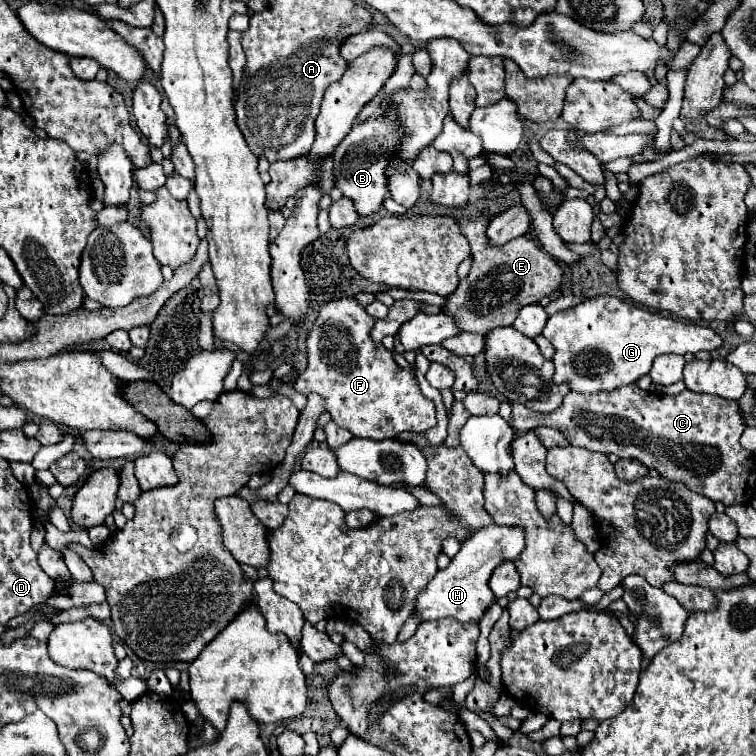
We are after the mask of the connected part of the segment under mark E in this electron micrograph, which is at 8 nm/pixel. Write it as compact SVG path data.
M475 218L461 222L461 232L471 244L473 252L473 264L471 272L465 280L459 282L459 288L447 296L447 304L443 306L445 314L453 314L457 318L457 326L463 332L477 332L487 334L493 328L499 326L511 326L517 312L537 302L543 296L549 296L555 292L561 284L563 270L549 254L545 254L535 240L529 236L521 236L511 240L505 246L489 246L485 230L489 220L487 218Z

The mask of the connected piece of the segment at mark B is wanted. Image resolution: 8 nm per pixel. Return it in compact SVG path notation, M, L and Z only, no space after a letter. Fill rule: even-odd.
M371 118L361 124L357 124L343 142L333 152L333 176L335 186L343 192L345 198L349 198L357 206L359 216L373 216L383 200L387 198L387 180L385 180L385 166L389 164L389 156L393 154L393 148L399 146L399 140L403 134L397 128L399 122L393 122L393 118Z

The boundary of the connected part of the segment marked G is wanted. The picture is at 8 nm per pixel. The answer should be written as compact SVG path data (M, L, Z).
M595 296L589 300L583 300L563 312L553 314L547 320L547 326L543 330L543 336L555 346L555 356L553 356L553 364L555 364L555 374L553 374L553 382L555 384L569 384L569 388L573 392L601 392L601 390L615 390L619 386L627 386L627 384L635 384L641 376L649 374L653 360L661 354L695 354L699 350L707 350L713 352L717 348L723 346L721 336L701 324L695 322L685 322L685 320L675 320L669 316L661 316L655 312L649 312L647 308L639 308L631 302L625 302L617 296Z

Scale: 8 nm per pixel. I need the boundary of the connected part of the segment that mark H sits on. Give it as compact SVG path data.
M485 526L477 530L473 536L461 544L461 550L451 558L451 564L445 570L439 570L435 578L425 586L425 590L417 596L417 606L413 614L419 622L439 620L439 618L455 618L459 622L481 620L487 606L495 602L493 592L489 590L491 572L505 560L515 560L525 548L525 530L519 526Z

